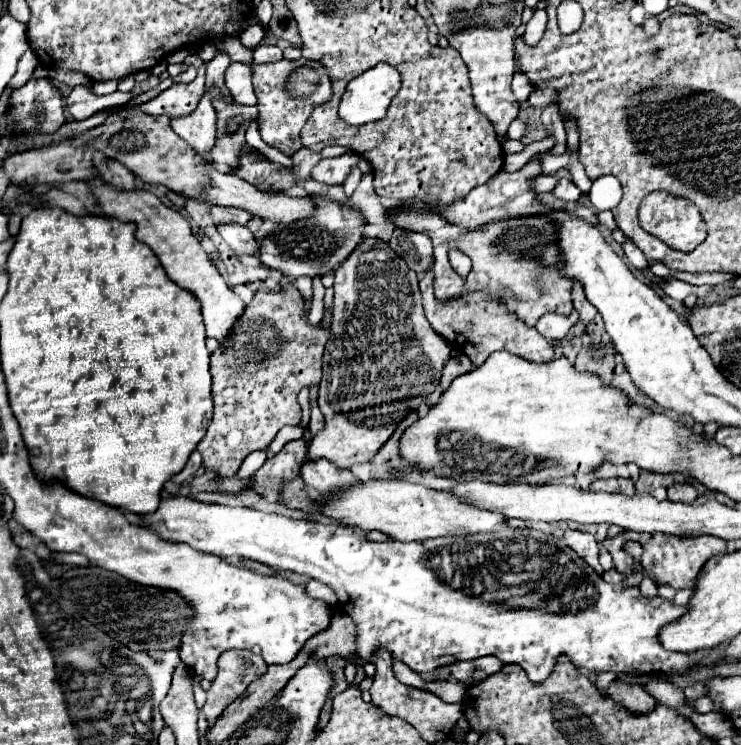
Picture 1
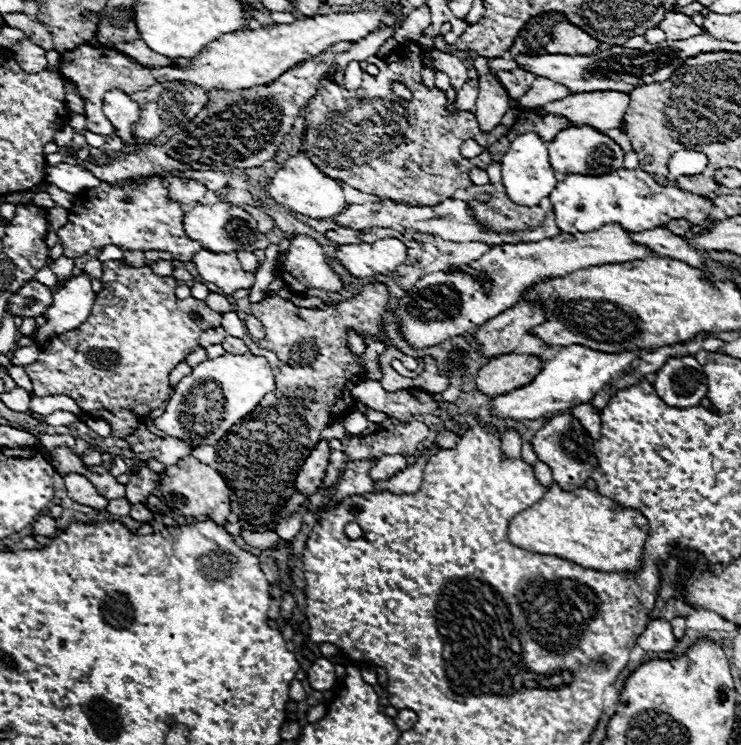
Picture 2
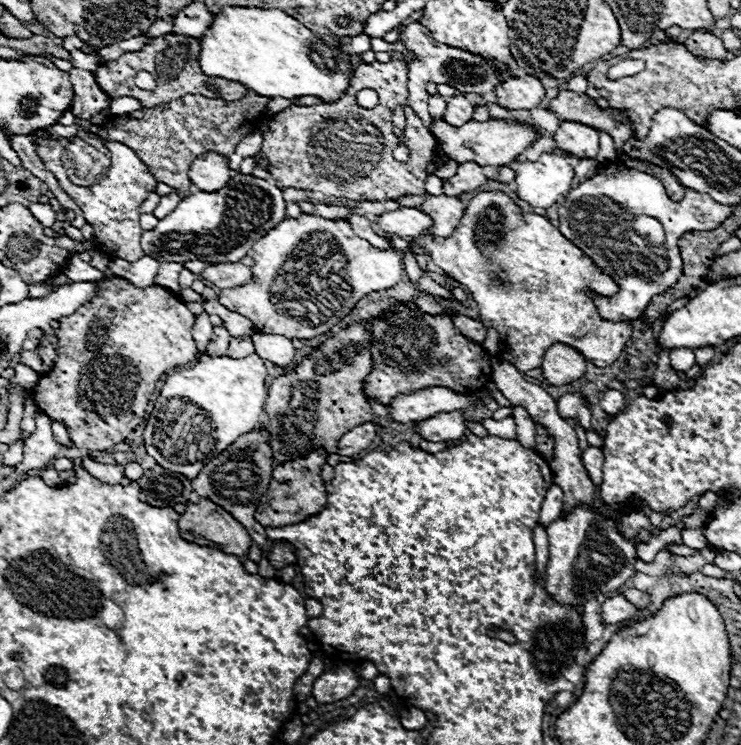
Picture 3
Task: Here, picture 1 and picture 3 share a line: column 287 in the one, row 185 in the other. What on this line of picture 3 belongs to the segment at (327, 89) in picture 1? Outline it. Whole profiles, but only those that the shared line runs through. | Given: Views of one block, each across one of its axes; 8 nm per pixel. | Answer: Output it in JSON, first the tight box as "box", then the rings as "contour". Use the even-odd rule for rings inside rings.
{"box":[38,140,156,262],"contour":[[[50,140],[50,142],[38,146],[38,154],[40,154],[46,170],[50,170],[56,176],[60,188],[78,204],[78,208],[84,212],[86,222],[94,228],[96,248],[100,252],[124,258],[128,262],[134,262],[140,256],[144,256],[142,246],[140,246],[142,228],[140,228],[138,206],[142,204],[142,200],[148,198],[150,192],[154,192],[154,186],[156,186],[156,180],[148,172],[148,168],[124,144],[108,142],[106,150],[108,150],[108,156],[110,156],[110,168],[108,168],[106,176],[102,180],[98,180],[96,184],[92,184],[92,186],[76,186],[68,178],[64,166],[62,166],[64,150],[66,150],[66,146],[64,146],[62,140]]]}

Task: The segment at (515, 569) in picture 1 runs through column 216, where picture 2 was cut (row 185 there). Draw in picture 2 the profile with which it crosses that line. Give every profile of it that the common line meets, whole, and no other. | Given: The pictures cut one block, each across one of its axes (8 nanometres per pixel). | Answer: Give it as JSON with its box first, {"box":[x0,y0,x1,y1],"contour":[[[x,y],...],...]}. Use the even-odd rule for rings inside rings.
{"box":[502,132,556,206],"contour":[[[534,132],[518,136],[508,152],[502,158],[502,182],[506,188],[506,194],[510,200],[518,206],[538,206],[542,198],[548,198],[550,192],[556,188],[556,178],[554,178],[554,168],[548,162],[548,150],[546,142],[538,138]]]}

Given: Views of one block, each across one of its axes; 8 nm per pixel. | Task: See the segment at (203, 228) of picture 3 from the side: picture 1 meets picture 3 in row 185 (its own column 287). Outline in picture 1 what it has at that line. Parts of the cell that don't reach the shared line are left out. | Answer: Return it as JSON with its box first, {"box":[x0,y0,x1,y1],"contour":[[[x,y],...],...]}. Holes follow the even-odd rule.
{"box":[260,200,364,278],"contour":[[[320,200],[316,206],[318,208],[312,218],[294,222],[290,226],[272,228],[270,238],[264,238],[260,244],[262,264],[276,268],[290,278],[314,278],[326,274],[328,270],[334,270],[342,260],[348,258],[348,254],[358,246],[358,242],[362,242],[362,232],[358,230],[364,224],[362,214],[350,206],[332,200]]]}

